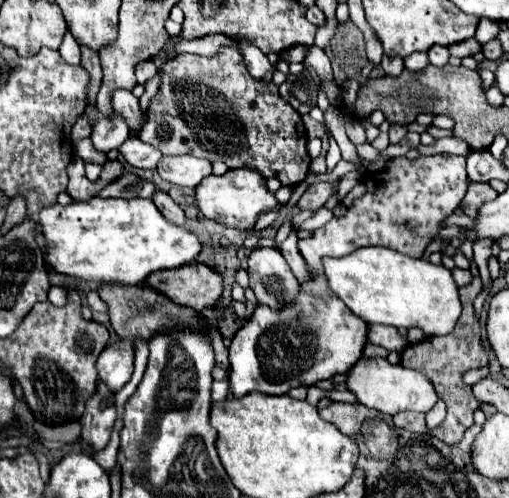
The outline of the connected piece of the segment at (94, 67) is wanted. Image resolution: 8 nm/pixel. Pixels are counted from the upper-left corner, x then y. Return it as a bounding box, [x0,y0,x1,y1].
[80,47,102,103]

